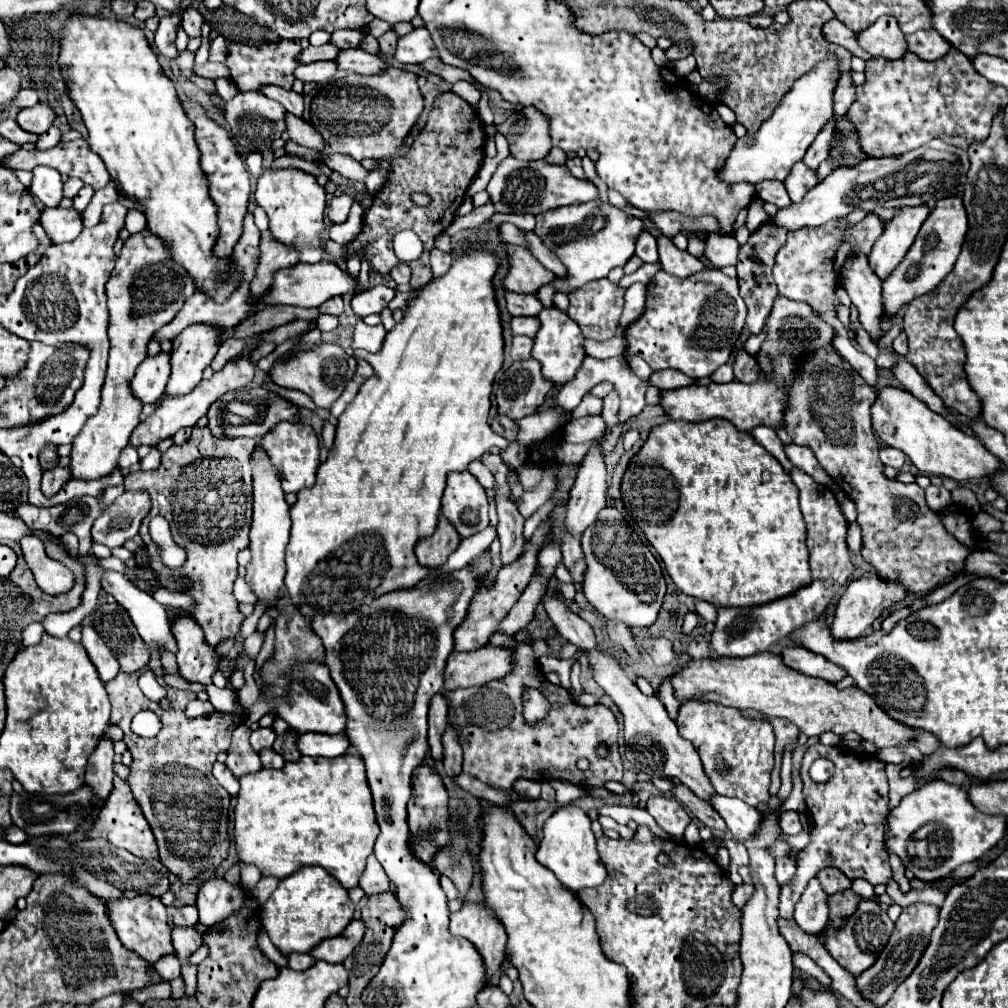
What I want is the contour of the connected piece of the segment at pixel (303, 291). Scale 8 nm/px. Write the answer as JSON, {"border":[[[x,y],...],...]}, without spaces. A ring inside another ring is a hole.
{"border":[[[319,261],[315,265],[297,263],[287,267],[275,275],[275,283],[271,287],[271,295],[267,295],[267,303],[283,303],[283,305],[297,305],[297,307],[319,307],[333,295],[355,293],[359,289],[359,277],[343,271],[333,261]]]}

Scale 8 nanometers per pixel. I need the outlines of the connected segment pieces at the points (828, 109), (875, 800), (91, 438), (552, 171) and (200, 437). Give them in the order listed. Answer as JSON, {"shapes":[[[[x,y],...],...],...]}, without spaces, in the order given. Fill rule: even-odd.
{"shapes":[[[[835,57],[819,63],[815,71],[803,75],[803,79],[799,79],[791,87],[791,91],[783,97],[775,113],[755,133],[745,133],[745,137],[733,145],[731,155],[727,157],[725,165],[717,171],[717,177],[729,185],[741,181],[751,185],[771,179],[783,181],[789,175],[791,167],[799,159],[803,159],[807,147],[819,133],[819,127],[823,127],[823,123],[827,123],[827,119],[833,117],[831,91],[835,89],[835,79],[837,79]]],[[[815,743],[805,751],[801,765],[803,797],[815,825],[811,829],[811,847],[799,851],[795,877],[791,879],[791,883],[785,883],[781,887],[779,917],[793,919],[795,905],[801,899],[809,879],[827,865],[843,869],[849,879],[867,879],[871,885],[887,885],[891,881],[889,853],[885,849],[883,837],[885,817],[889,813],[889,785],[883,767],[883,761],[865,755],[855,757],[841,747],[825,747],[821,743]],[[817,757],[825,757],[835,763],[835,773],[827,783],[815,783],[813,779],[809,779],[809,767]]],[[[139,231],[125,239],[121,255],[117,257],[117,265],[113,275],[105,285],[107,305],[109,305],[109,367],[107,379],[101,393],[99,413],[87,419],[83,431],[75,437],[71,449],[71,479],[93,481],[109,475],[119,461],[119,453],[127,447],[131,431],[139,425],[141,403],[131,399],[129,383],[135,375],[137,365],[147,357],[149,339],[167,325],[177,311],[183,307],[185,299],[195,293],[193,279],[189,279],[187,271],[179,267],[167,253],[165,245],[159,237],[149,231]]],[[[513,155],[505,157],[499,163],[497,171],[493,173],[487,185],[487,193],[497,213],[515,213],[515,215],[525,215],[525,213],[539,215],[559,205],[599,201],[599,189],[587,179],[573,177],[565,165],[553,165],[553,163],[547,163],[545,159],[523,165]]],[[[195,427],[193,429],[193,435],[183,443],[183,445],[173,445],[173,447],[169,447],[165,453],[163,453],[163,459],[161,459],[161,467],[159,469],[155,469],[155,471],[137,471],[137,473],[129,473],[127,477],[125,477],[125,491],[147,491],[149,493],[149,497],[151,497],[151,511],[147,513],[147,517],[141,521],[141,531],[139,531],[139,535],[141,535],[141,539],[143,539],[143,543],[145,543],[145,551],[147,551],[147,555],[149,555],[149,569],[155,573],[155,577],[161,581],[161,585],[165,587],[165,589],[171,589],[171,591],[175,591],[177,589],[177,583],[181,581],[181,579],[189,579],[189,589],[187,589],[187,595],[189,597],[193,597],[193,601],[197,603],[195,607],[191,607],[191,611],[189,611],[189,615],[199,623],[199,627],[203,629],[203,633],[205,633],[205,639],[207,639],[207,643],[211,645],[211,647],[217,647],[223,639],[227,639],[227,637],[233,637],[233,635],[237,635],[237,629],[239,629],[239,625],[241,625],[241,621],[243,621],[243,615],[239,613],[239,609],[237,609],[237,603],[235,603],[235,597],[233,597],[233,583],[235,583],[235,579],[237,579],[237,553],[241,551],[241,549],[245,549],[245,547],[249,547],[249,529],[251,529],[251,517],[247,517],[245,513],[247,513],[247,509],[243,509],[245,505],[253,505],[253,503],[249,503],[249,501],[253,501],[253,493],[249,491],[251,489],[251,465],[249,465],[249,453],[253,451],[253,447],[255,447],[255,439],[211,439],[211,433],[207,431],[207,427],[203,427],[203,429],[199,429],[199,427]],[[207,463],[211,463],[211,465],[215,465],[215,463],[219,463],[219,469],[221,469],[221,463],[229,463],[231,467],[231,471],[229,473],[225,473],[225,475],[219,475],[219,477],[213,477],[211,475],[211,469],[209,471],[203,471],[203,467],[207,465]],[[153,515],[163,515],[167,521],[169,521],[169,525],[171,525],[171,535],[173,535],[173,539],[175,539],[175,543],[179,545],[179,547],[185,547],[185,551],[187,551],[187,561],[183,563],[183,567],[181,569],[177,569],[175,573],[171,571],[171,573],[167,573],[167,575],[163,575],[165,573],[165,567],[161,565],[161,561],[159,561],[159,553],[157,553],[157,547],[151,543],[151,539],[149,539],[149,533],[147,533],[147,523],[149,523],[149,519],[153,517]]]]}

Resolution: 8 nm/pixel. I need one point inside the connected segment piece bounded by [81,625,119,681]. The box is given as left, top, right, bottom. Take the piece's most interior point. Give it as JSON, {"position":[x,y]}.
{"position":[103,659]}

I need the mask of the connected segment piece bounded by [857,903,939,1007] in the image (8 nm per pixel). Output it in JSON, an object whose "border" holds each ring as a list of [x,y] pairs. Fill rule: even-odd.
{"border":[[[915,903],[903,909],[903,913],[899,915],[895,929],[891,933],[891,939],[887,943],[887,947],[883,949],[883,953],[879,955],[879,959],[857,977],[857,991],[863,995],[865,1001],[883,1007],[893,991],[899,987],[899,983],[903,983],[903,979],[907,979],[907,975],[915,969],[915,963],[919,961],[921,953],[925,951],[927,943],[929,943],[929,935],[935,927],[939,919],[939,907],[935,905],[925,905],[925,903]]]}

